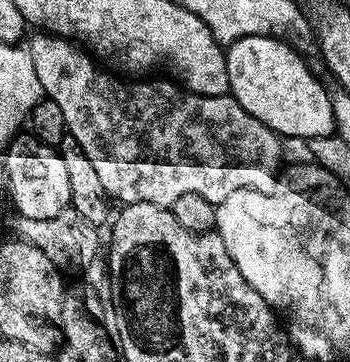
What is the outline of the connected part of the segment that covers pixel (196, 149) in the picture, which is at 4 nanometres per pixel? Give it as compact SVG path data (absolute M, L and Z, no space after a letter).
M44 30L34 32L37 33L28 37L27 47L42 93L63 110L68 135L81 152L87 154L103 181L103 190L107 190L114 201L121 200L122 205L151 202L170 209L183 194L199 194L200 198L218 205L223 198L235 194L235 190L269 192L274 187L277 167L283 164L282 141L277 133L263 126L259 118L251 118L232 96L200 96L165 78L157 78L161 80L154 84L128 84L125 81L128 79L118 78L106 70L72 39Z

